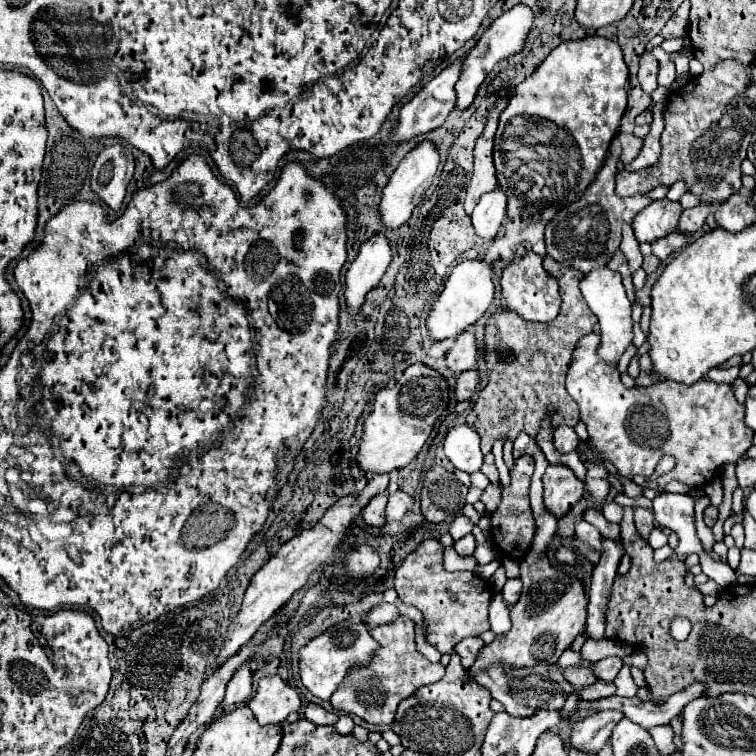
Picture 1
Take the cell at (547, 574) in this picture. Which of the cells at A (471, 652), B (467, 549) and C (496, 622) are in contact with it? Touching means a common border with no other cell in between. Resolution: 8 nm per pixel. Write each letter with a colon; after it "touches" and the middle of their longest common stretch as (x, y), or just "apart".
A: touches (476, 657)
B: apart
C: touches (510, 624)

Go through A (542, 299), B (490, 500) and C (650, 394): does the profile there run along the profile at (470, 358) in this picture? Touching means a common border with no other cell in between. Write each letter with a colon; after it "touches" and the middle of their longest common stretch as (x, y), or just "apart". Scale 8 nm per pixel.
A: apart
B: apart
C: apart

